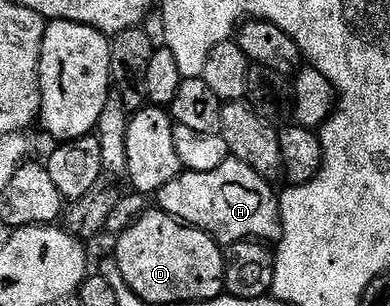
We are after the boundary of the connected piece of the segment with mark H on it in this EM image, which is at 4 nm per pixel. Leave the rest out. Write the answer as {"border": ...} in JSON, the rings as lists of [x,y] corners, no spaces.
{"border":[[[230,159],[219,163],[215,171],[183,171],[156,193],[155,205],[184,225],[202,229],[218,243],[250,239],[273,243],[281,236],[281,202],[269,185],[272,184],[247,167],[247,163]]]}

